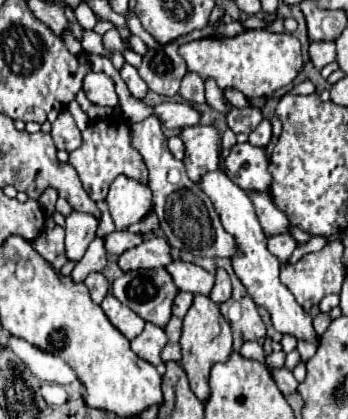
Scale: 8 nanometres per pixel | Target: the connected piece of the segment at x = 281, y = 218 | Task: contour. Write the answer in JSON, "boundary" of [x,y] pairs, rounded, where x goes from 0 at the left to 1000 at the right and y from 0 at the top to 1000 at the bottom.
{"boundary":[[[713,461],[713,465],[718,465],[718,475],[724,475],[730,494],[736,494],[747,537],[753,537],[764,561],[828,556],[833,527],[805,499],[793,499],[793,489],[776,475],[776,465],[764,465],[764,461]]]}

